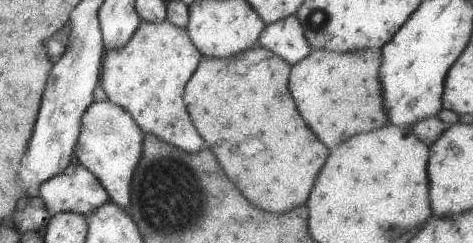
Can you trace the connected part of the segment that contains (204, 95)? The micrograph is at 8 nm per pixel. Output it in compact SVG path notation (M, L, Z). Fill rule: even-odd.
M261 46L244 49L244 52L238 51L238 54L228 58L202 58L198 62L198 68L186 82L182 96L196 132L200 134L204 144L208 144L208 148L214 152L226 176L236 184L236 188L246 196L246 200L268 212L284 212L284 208L302 204L308 198L312 180L320 170L320 164L328 156L328 148L320 140L316 140L316 136L312 136L288 94L288 70L290 66L282 58L274 56ZM246 136L264 136L264 150L256 152L250 158L244 158L236 150L236 144Z

